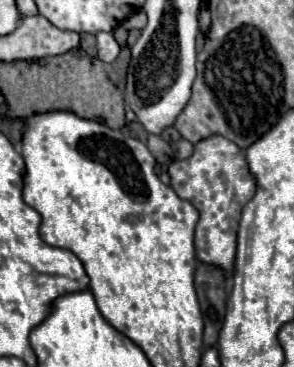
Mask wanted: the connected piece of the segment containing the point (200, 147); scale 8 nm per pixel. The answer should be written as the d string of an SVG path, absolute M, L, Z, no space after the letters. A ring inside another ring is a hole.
M213 134L199 140L193 146L193 154L185 160L173 160L169 164L171 188L179 198L191 202L199 210L199 222L195 226L195 256L203 264L221 268L225 274L233 272L235 250L237 250L237 222L241 218L243 206L255 194L255 176L251 174L245 152L223 138Z

